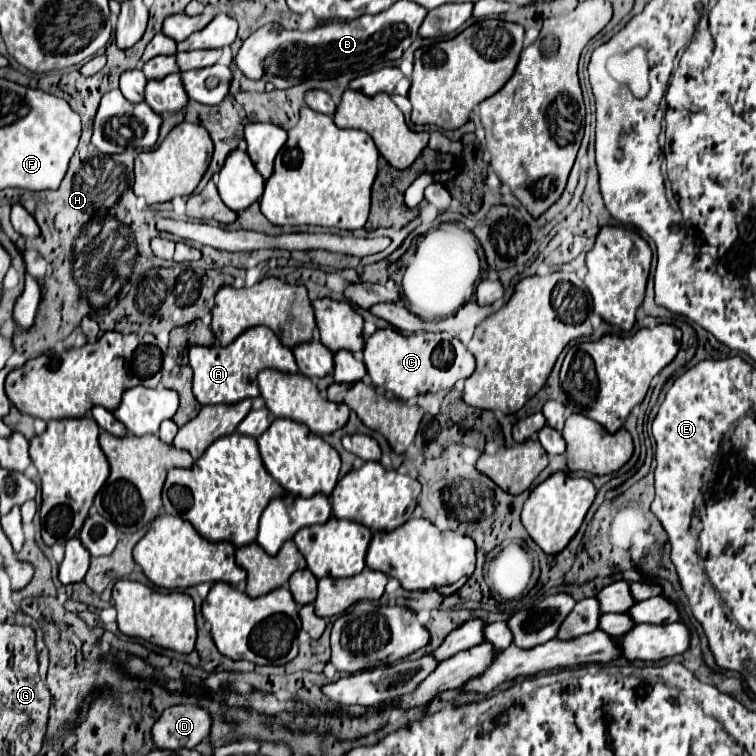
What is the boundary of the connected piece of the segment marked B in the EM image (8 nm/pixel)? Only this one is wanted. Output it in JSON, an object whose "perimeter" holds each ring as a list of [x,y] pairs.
{"perimeter":[[[397,1],[377,15],[363,15],[359,21],[331,21],[311,31],[287,31],[279,25],[257,29],[239,49],[237,67],[249,79],[271,81],[277,89],[287,89],[309,79],[331,79],[343,73],[363,73],[399,59],[417,37],[427,9],[413,1]]]}

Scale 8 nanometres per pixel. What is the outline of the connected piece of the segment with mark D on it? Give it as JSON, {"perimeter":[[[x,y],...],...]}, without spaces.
{"perimeter":[[[173,705],[153,725],[153,741],[159,749],[193,749],[211,733],[213,719],[199,705]]]}

